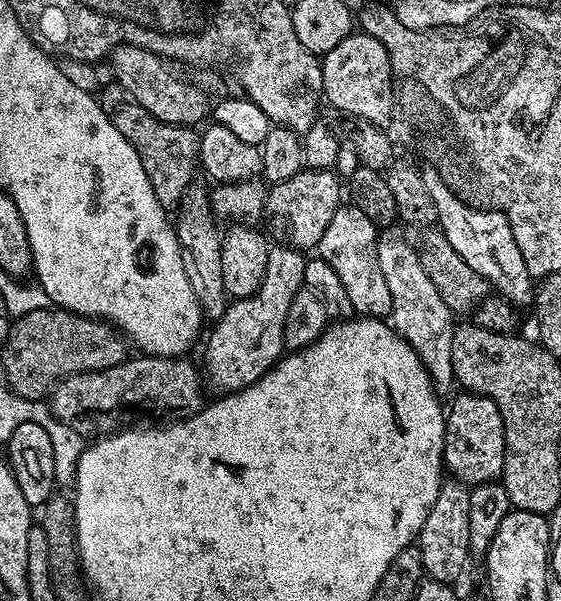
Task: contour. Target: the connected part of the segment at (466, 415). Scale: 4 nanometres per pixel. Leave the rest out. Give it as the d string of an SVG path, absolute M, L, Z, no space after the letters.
M462 393L448 407L446 430L440 446L445 470L458 482L465 485L495 482L502 474L506 456L504 421L496 401L483 395Z

